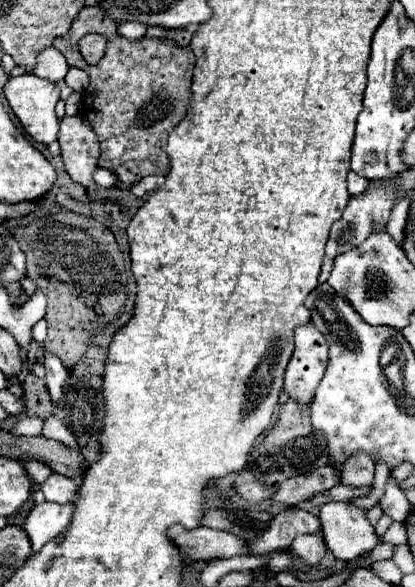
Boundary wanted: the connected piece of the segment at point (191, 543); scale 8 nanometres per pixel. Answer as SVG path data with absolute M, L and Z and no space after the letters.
M173 524L167 536L169 540L179 544L181 554L187 560L213 560L213 558L231 558L237 554L249 554L243 538L203 526L185 530L181 524L177 526Z

